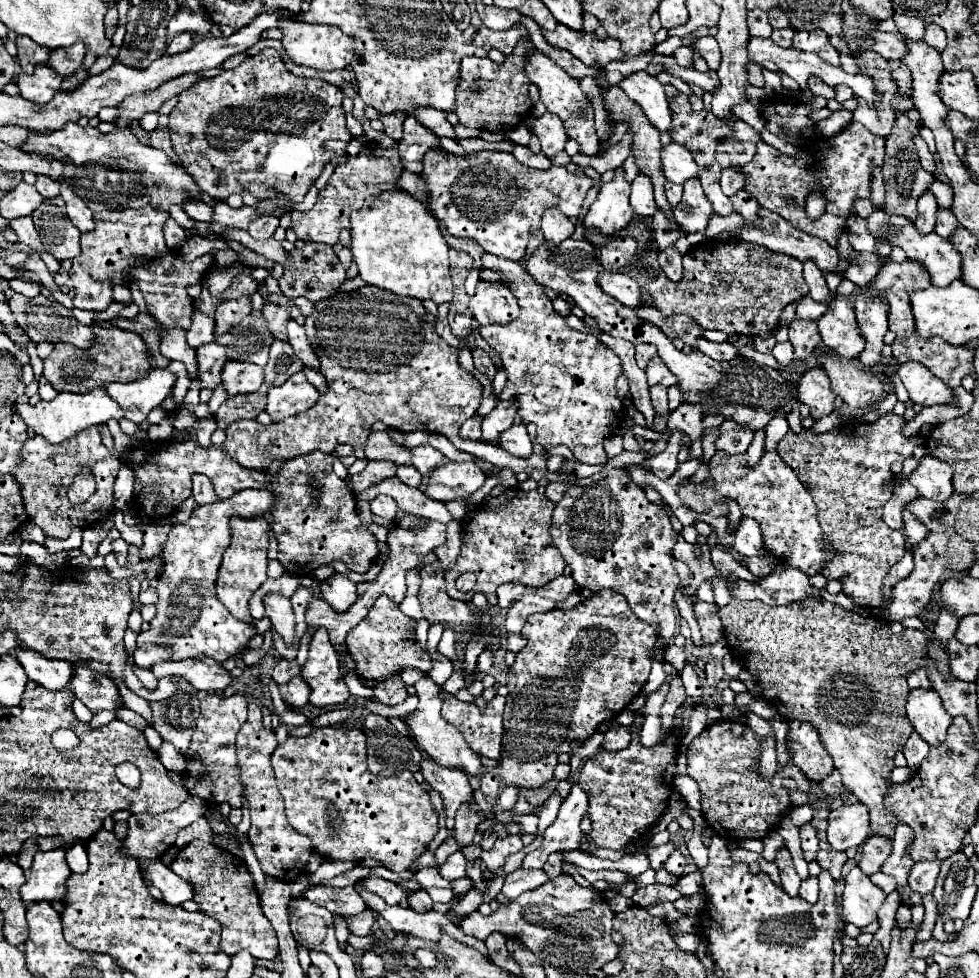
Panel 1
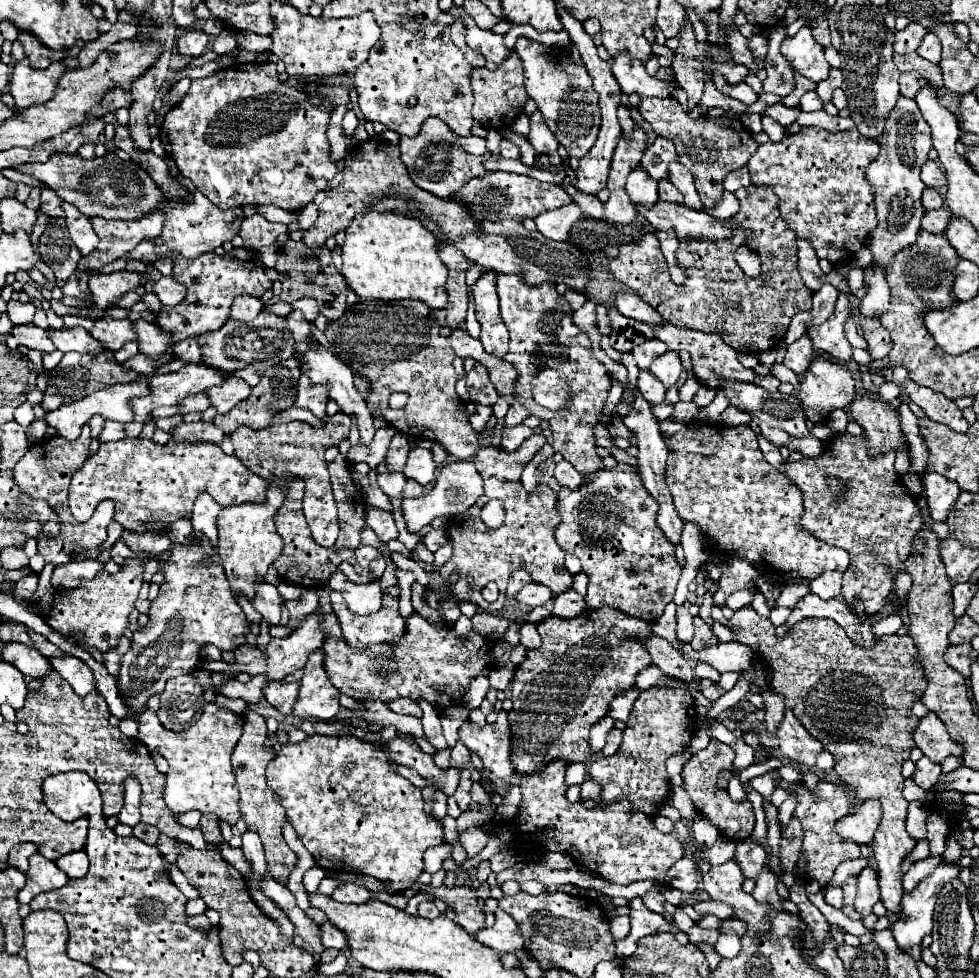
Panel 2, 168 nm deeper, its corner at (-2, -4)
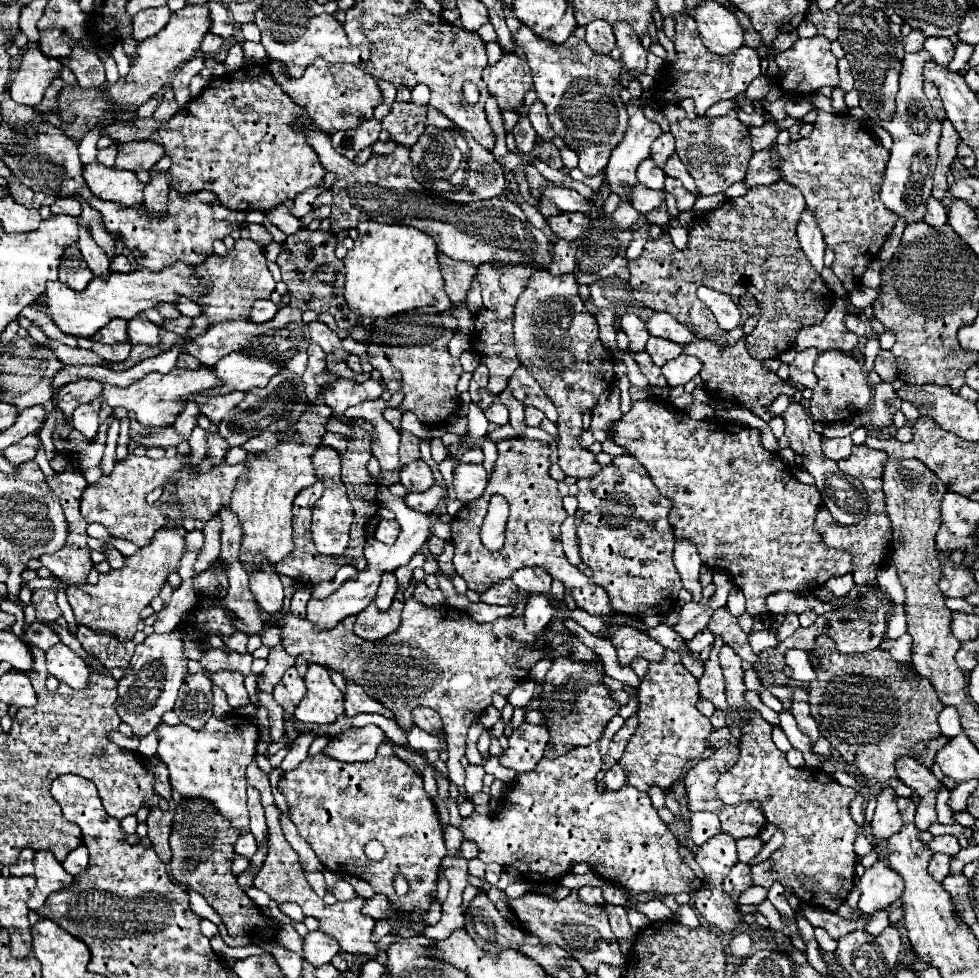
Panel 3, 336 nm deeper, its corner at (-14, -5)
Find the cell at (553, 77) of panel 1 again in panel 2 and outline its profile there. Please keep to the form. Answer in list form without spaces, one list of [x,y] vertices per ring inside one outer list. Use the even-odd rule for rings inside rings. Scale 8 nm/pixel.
[[[519,37],[515,53],[521,57],[525,67],[527,95],[537,103],[551,133],[567,149],[571,169],[577,169],[579,159],[593,147],[601,121],[597,95],[591,85],[587,67],[581,61],[573,61],[565,51],[561,51],[561,47],[549,47],[527,37]]]

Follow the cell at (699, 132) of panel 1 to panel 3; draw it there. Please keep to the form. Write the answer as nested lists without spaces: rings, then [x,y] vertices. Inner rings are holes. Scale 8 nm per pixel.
[[[671,102],[661,104],[661,112],[671,124],[671,134],[675,136],[677,142],[677,154],[687,166],[689,174],[695,178],[701,196],[725,192],[729,186],[745,178],[747,164],[753,156],[753,148],[751,148],[749,128],[739,122],[737,112],[731,110],[729,114],[719,118],[697,116],[695,120],[689,120],[685,116],[685,110],[679,104],[671,104]]]

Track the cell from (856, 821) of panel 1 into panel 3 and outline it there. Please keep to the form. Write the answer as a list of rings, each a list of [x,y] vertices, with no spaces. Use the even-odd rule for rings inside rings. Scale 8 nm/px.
[[[883,790],[877,796],[877,808],[875,816],[871,820],[871,834],[877,840],[887,840],[891,834],[899,832],[903,820],[899,816],[897,804],[895,804],[895,792],[893,790]]]

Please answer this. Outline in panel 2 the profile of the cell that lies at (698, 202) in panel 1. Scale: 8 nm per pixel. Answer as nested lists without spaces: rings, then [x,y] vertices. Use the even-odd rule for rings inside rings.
[[[677,161],[669,163],[669,177],[667,179],[681,191],[681,195],[685,197],[687,207],[691,207],[691,209],[703,207],[703,203],[699,199],[699,193],[695,189],[695,183],[691,179],[691,173],[681,163],[677,163]]]

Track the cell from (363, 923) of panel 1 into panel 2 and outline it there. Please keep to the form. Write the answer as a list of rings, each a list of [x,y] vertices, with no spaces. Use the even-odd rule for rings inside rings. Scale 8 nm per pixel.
[[[323,923],[319,929],[321,929],[323,949],[337,949],[341,953],[347,951],[347,941],[343,939],[343,933],[335,931],[335,927],[331,927],[331,923]]]

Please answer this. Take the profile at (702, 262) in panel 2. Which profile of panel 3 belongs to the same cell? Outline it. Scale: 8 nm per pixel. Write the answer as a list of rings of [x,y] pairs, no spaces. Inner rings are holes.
[[[783,180],[769,186],[749,188],[745,196],[727,200],[723,208],[703,216],[695,216],[695,224],[689,230],[689,244],[685,250],[677,250],[671,244],[671,236],[667,236],[667,232],[657,240],[649,240],[641,256],[627,264],[629,290],[637,302],[649,306],[651,310],[665,310],[673,318],[683,322],[695,334],[695,338],[711,338],[715,340],[715,344],[721,346],[731,346],[743,338],[749,354],[755,360],[777,358],[781,352],[791,350],[795,346],[795,336],[803,326],[819,324],[835,300],[833,292],[827,288],[823,278],[811,268],[811,262],[807,260],[807,256],[803,256],[803,250],[799,248],[795,228],[803,210],[803,194],[791,184],[785,184]],[[699,284],[707,284],[709,288],[725,292],[733,298],[741,312],[741,324],[737,328],[721,330],[717,326],[713,312],[695,294],[695,288]]]

